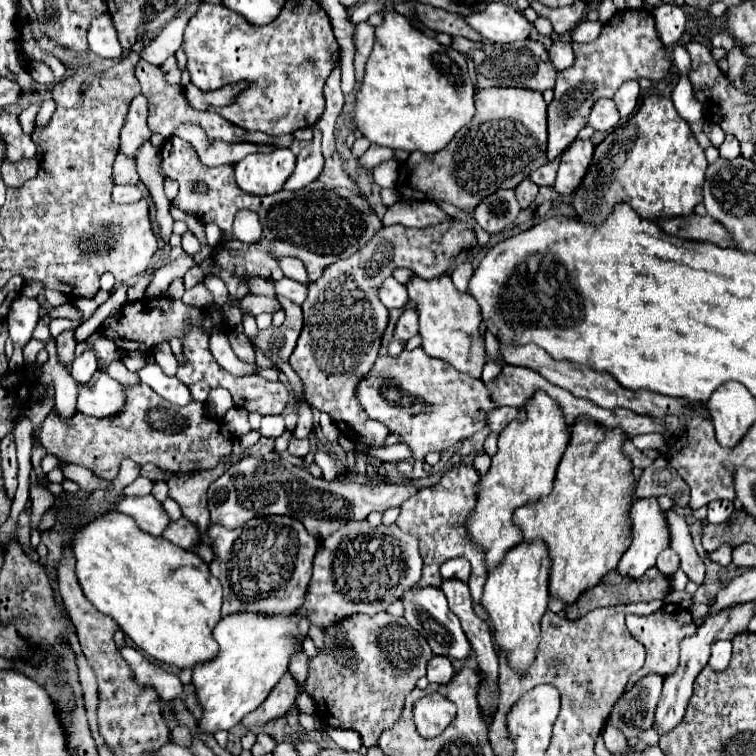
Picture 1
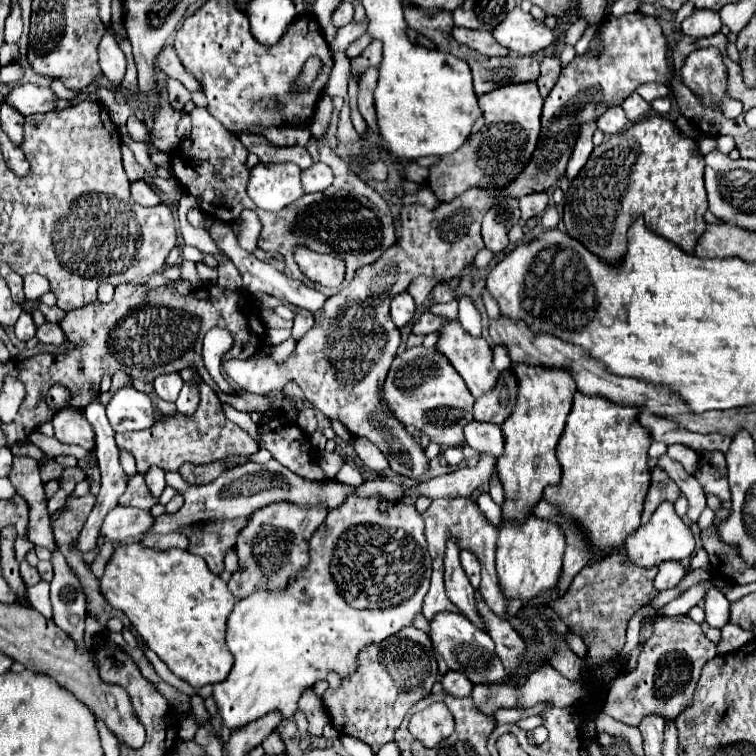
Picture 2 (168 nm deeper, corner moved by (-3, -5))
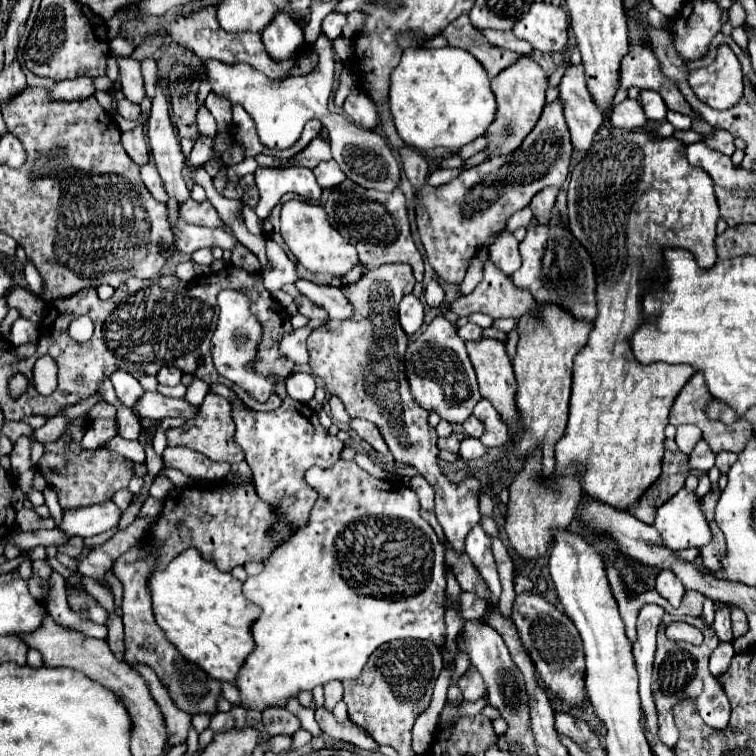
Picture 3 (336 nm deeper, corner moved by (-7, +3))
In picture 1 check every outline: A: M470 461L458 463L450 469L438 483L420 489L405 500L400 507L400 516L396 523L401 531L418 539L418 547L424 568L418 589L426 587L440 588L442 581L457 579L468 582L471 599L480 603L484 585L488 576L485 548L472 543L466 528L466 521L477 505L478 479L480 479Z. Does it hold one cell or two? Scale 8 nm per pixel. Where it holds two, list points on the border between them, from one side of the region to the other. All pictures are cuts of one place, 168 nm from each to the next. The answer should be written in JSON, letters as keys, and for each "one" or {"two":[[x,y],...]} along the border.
{"A":{"two":[[442,580],[439,568],[448,559],[462,556],[470,564],[468,581]]}}

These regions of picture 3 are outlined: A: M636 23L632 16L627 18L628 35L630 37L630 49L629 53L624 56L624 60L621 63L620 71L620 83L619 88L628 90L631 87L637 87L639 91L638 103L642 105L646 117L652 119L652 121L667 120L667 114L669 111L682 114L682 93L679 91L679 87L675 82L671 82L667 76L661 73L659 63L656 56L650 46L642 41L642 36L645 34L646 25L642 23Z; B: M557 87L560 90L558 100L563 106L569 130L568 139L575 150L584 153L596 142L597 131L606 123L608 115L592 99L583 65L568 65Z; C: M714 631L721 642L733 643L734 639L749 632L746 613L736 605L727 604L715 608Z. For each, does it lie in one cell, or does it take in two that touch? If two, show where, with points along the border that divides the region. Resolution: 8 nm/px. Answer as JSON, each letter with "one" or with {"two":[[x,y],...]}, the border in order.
{"A":{"two":[[640,90],[642,88],[655,90],[669,110]]},"B":"one","C":{"two":[[726,605],[730,618],[731,632],[735,637]]}}

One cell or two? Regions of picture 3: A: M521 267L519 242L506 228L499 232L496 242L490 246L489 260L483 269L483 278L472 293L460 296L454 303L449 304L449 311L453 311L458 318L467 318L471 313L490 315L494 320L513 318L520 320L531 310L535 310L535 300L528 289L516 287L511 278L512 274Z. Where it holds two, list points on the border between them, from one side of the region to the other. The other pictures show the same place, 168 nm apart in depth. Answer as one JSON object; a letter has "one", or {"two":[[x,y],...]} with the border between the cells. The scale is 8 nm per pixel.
{"A":{"two":[[488,260],[499,268],[510,276]]}}

